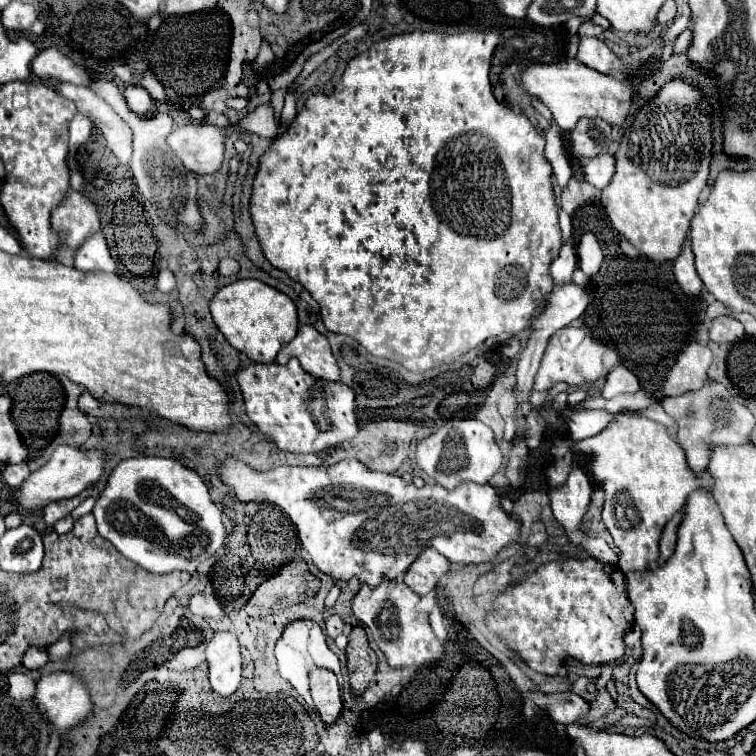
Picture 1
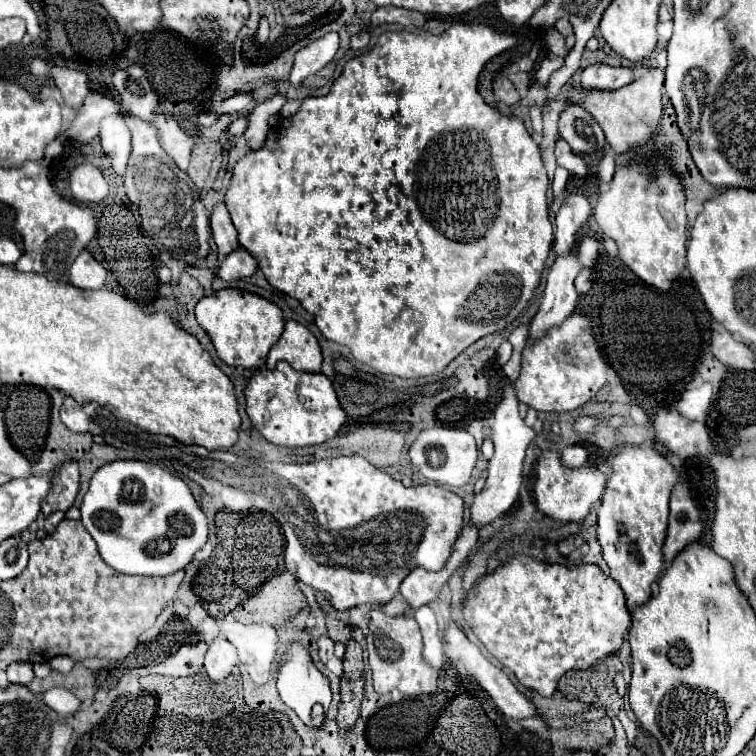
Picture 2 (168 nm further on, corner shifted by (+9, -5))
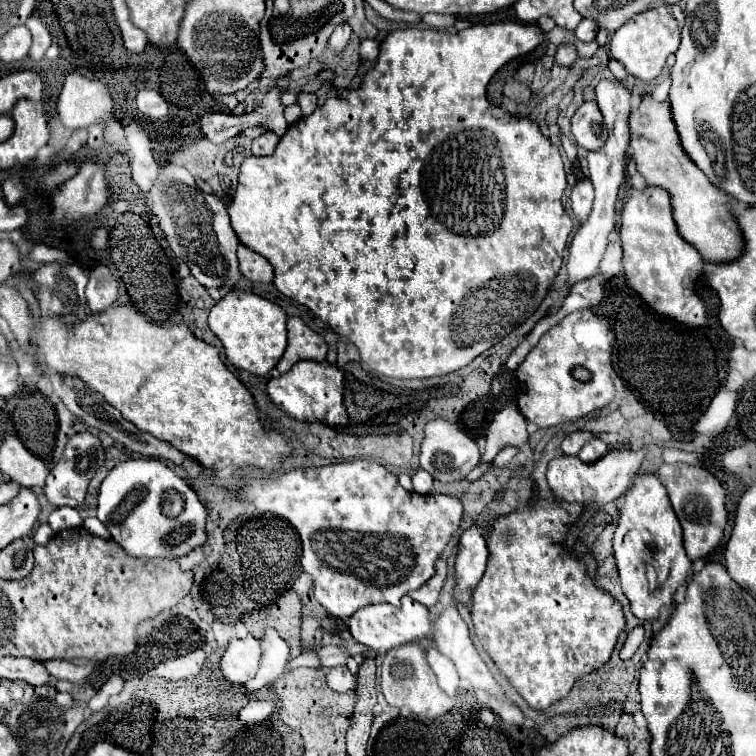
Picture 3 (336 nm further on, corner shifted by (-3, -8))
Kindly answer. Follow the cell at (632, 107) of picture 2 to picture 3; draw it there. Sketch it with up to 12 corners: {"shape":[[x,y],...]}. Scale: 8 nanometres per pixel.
{"shape":[[668,101],[630,113],[632,159],[704,261],[742,251],[728,197],[684,153]]}

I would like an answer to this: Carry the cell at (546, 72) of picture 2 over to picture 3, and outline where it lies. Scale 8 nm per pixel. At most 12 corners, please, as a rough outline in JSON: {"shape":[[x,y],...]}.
{"shape":[[562,45],[556,51],[556,65],[572,67],[576,49]]}

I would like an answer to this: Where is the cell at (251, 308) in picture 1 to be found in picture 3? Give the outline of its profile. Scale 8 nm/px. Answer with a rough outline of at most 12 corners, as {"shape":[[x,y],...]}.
{"shape":[[230,291],[208,325],[236,369],[266,375],[286,349],[280,305]]}

